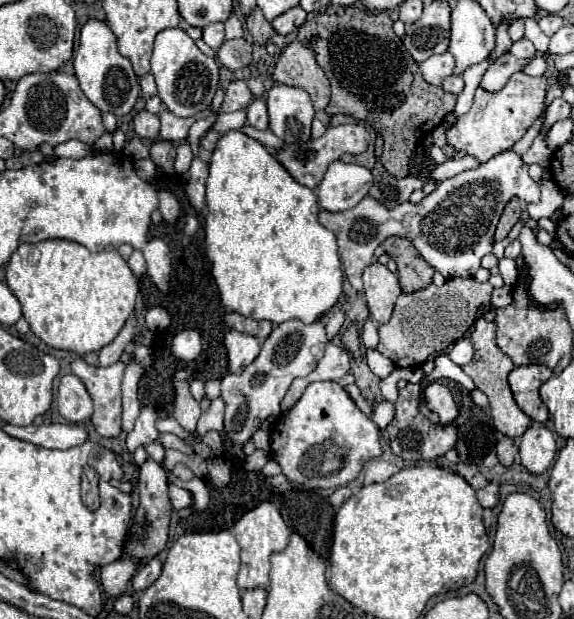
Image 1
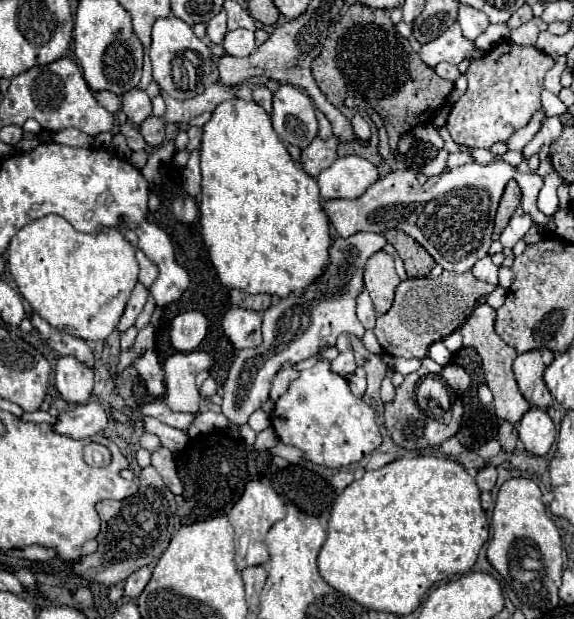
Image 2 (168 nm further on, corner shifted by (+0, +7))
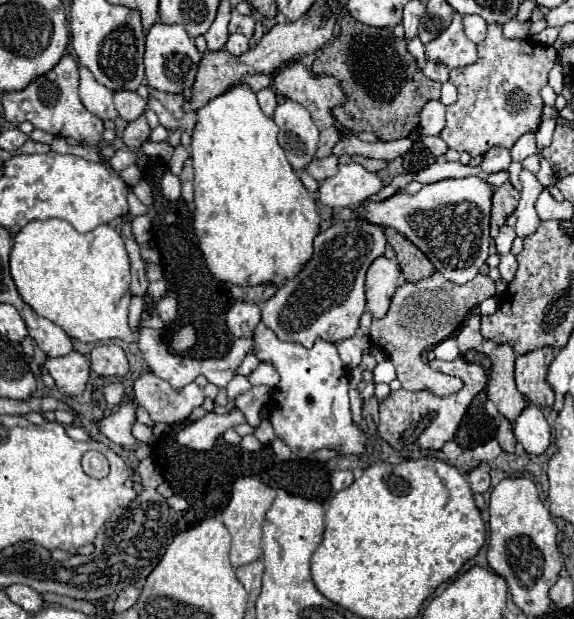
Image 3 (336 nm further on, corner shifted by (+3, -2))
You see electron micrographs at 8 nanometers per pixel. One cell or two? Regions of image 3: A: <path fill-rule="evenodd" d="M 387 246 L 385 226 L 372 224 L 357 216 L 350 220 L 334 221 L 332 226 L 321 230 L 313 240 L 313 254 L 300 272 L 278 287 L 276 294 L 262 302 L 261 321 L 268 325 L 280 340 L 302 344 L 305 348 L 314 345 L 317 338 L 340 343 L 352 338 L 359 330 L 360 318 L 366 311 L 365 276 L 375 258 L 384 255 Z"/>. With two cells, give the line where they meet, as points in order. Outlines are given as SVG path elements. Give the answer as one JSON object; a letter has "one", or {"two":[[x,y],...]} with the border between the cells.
{"A":"one"}

